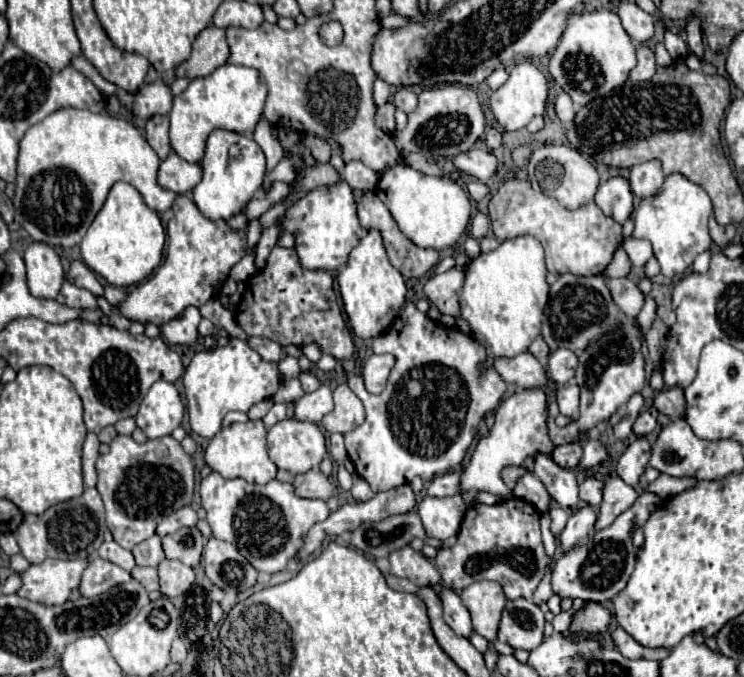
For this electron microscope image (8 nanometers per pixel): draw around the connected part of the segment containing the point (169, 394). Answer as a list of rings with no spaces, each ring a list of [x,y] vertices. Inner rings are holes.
[[[158,380],[144,396],[136,414],[138,428],[148,438],[160,438],[172,434],[184,418],[184,404],[174,384]]]

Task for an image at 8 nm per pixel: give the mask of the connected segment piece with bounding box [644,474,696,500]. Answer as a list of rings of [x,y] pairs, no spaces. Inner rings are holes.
[[[660,474],[658,480],[654,480],[652,484],[648,484],[648,486],[644,488],[644,492],[654,492],[654,494],[658,494],[662,500],[668,500],[668,498],[680,494],[682,490],[686,490],[686,488],[690,488],[690,486],[694,486],[694,484],[696,484],[696,480],[690,480],[690,478],[678,480],[678,478],[668,478],[666,474]]]

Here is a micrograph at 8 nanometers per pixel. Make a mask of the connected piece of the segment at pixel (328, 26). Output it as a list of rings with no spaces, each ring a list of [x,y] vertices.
[[[326,22],[320,28],[320,38],[328,44],[328,46],[336,46],[342,40],[342,26],[338,22]]]

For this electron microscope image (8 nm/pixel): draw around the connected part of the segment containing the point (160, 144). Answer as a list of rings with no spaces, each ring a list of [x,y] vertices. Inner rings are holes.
[[[152,116],[146,122],[146,140],[152,146],[152,150],[158,154],[160,160],[164,160],[170,154],[168,116]]]

